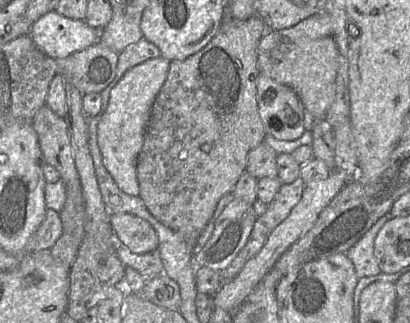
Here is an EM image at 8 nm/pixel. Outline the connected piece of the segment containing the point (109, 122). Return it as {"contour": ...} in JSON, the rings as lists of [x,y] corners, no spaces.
{"contour":[[[162,56],[129,69],[110,92],[108,107],[99,124],[97,139],[102,161],[118,187],[129,195],[139,195],[136,163],[141,151],[152,104],[162,88],[170,61]]]}

